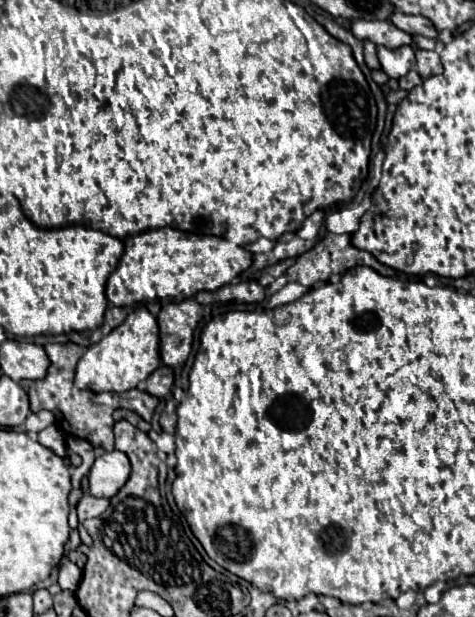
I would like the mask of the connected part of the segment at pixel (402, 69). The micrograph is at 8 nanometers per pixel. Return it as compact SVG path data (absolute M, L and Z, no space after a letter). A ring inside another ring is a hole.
M409 45L397 49L377 47L377 55L379 55L381 69L393 79L405 77L405 73L409 73L409 69L415 65L415 53Z

